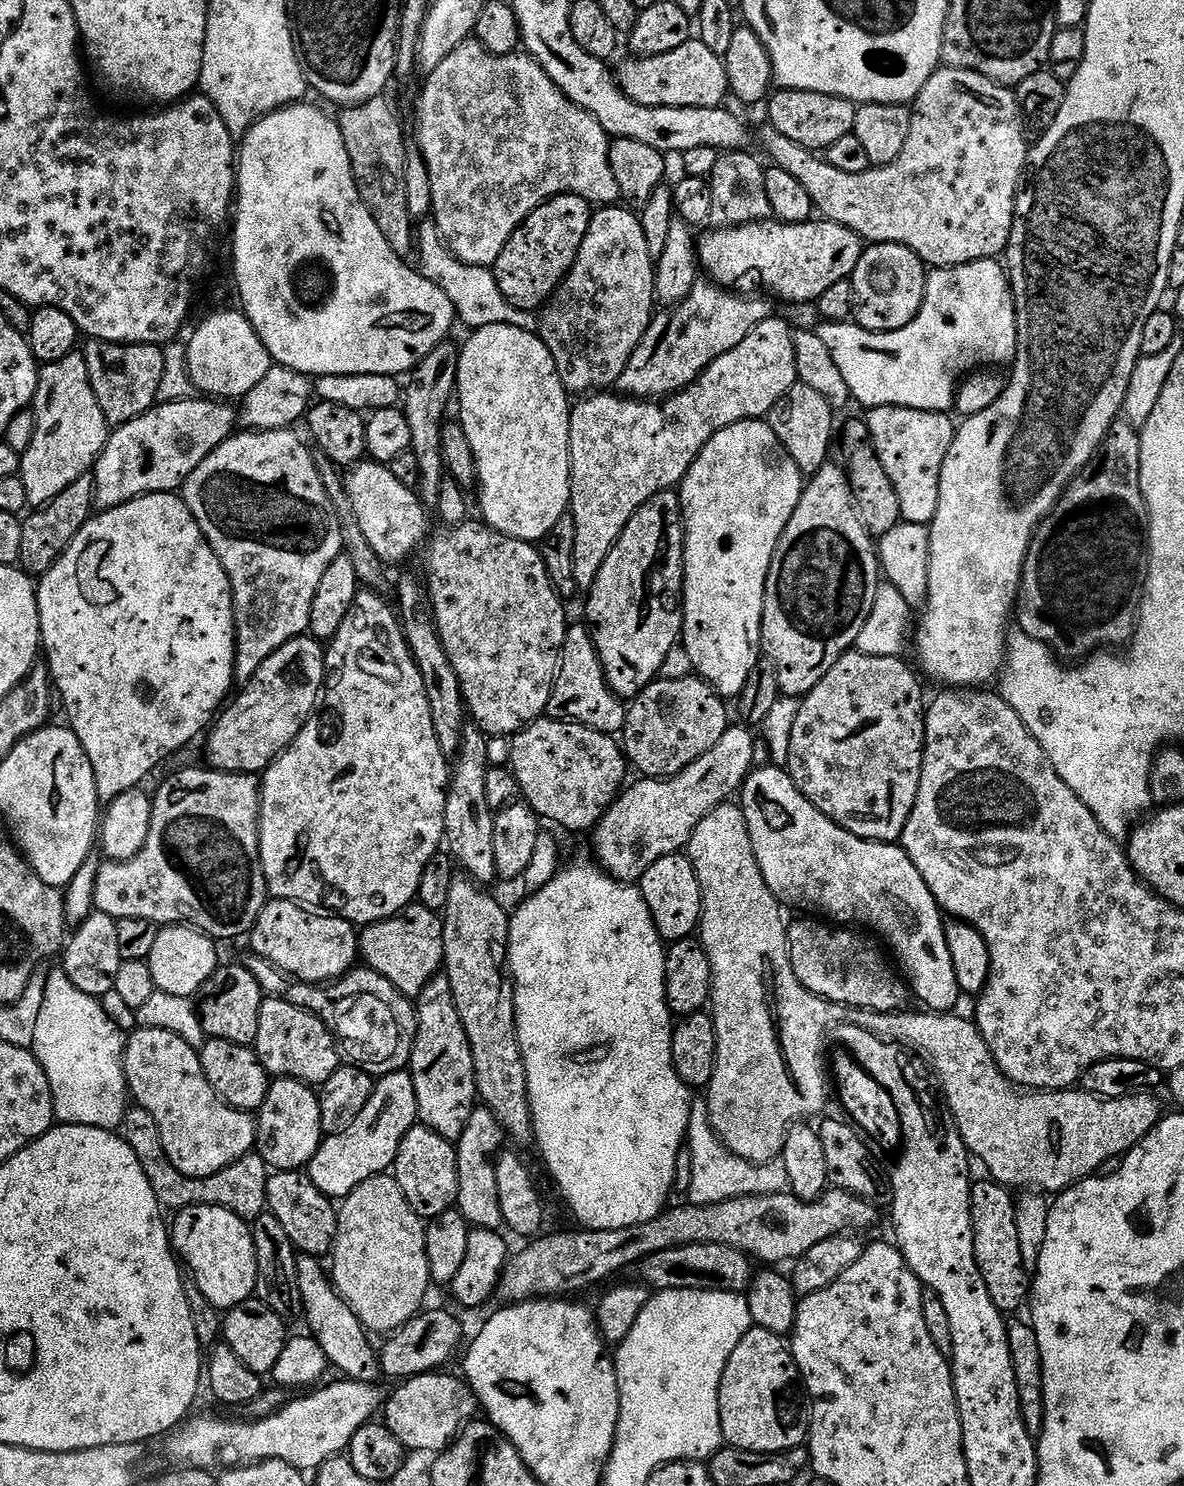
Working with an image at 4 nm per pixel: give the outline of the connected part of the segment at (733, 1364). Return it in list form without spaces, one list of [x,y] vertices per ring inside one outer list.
[[[753,1326],[734,1347],[722,1374],[720,1421],[724,1444],[740,1448],[743,1452],[755,1452],[761,1458],[768,1458],[773,1454],[787,1454],[792,1449],[801,1447],[806,1432],[805,1429],[800,1429],[800,1424],[796,1421],[796,1412],[792,1409],[792,1400],[788,1397],[795,1384],[798,1384],[798,1369],[789,1345],[769,1328]]]

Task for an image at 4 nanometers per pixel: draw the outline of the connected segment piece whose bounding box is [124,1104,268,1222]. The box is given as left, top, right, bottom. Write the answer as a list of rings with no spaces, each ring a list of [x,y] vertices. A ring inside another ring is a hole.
[[[133,1105],[125,1113],[125,1127],[133,1131],[128,1137],[129,1145],[144,1165],[144,1172],[148,1176],[155,1192],[157,1203],[171,1211],[183,1211],[185,1208],[198,1205],[212,1205],[228,1209],[238,1214],[242,1219],[252,1222],[265,1211],[267,1200],[265,1186],[268,1170],[264,1159],[258,1154],[249,1154],[222,1171],[206,1178],[190,1178],[182,1174],[176,1163],[169,1163],[160,1144],[160,1132],[156,1128],[154,1118],[140,1105]]]

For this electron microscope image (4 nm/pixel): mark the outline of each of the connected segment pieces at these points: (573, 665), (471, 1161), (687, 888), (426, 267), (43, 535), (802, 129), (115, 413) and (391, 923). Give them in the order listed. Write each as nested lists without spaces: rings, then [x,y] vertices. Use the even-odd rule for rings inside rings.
[[[576,648],[570,652],[563,657],[556,683],[552,685],[547,715],[560,721],[583,724],[585,728],[592,728],[595,732],[623,733],[628,722],[626,704],[609,688],[599,655],[595,651],[587,652],[584,648]]]
[[[487,1110],[473,1111],[464,1126],[464,1132],[460,1135],[458,1141],[458,1159],[460,1162],[458,1211],[467,1218],[472,1228],[500,1232],[505,1227],[502,1206],[499,1202],[496,1164],[493,1158],[496,1153],[501,1151],[500,1143],[503,1140],[506,1140],[504,1129]]]
[[[673,854],[663,856],[651,861],[647,865],[644,877],[638,880],[638,887],[644,896],[646,906],[650,906],[650,914],[656,923],[656,929],[660,931],[660,938],[665,942],[675,942],[677,940],[689,939],[700,927],[700,914],[702,905],[700,902],[700,883],[696,877],[695,870],[692,869],[692,861],[684,854]]]
[[[434,226],[428,228],[420,227],[416,232],[416,250],[420,252],[420,264],[418,263],[421,275],[439,286],[451,304],[455,306],[457,319],[461,327],[468,327],[469,331],[476,331],[492,324],[507,324],[508,313],[514,307],[501,293],[497,284],[495,273],[489,268],[474,267],[464,264],[451,252],[446,238],[448,232],[438,230]]]
[[[87,475],[80,480],[75,480],[69,488],[62,490],[62,494],[58,494],[48,504],[33,512],[36,513],[28,521],[25,519],[22,524],[24,533],[22,534],[22,550],[20,551],[19,563],[29,573],[43,574],[51,568],[57,556],[76,537],[78,528],[93,515],[93,477]]]
[[[780,90],[767,101],[766,107],[767,123],[786,134],[790,142],[798,142],[798,146],[809,150],[823,150],[838,142],[838,138],[846,138],[854,133],[857,105],[850,100],[843,100],[840,96]]]
[[[92,342],[89,345],[86,371],[89,377],[94,378],[96,396],[109,425],[125,424],[153,407],[164,373],[164,354],[159,347],[151,344],[123,345],[107,342]]]
[[[416,902],[404,909],[403,912],[391,916],[389,920],[379,920],[377,924],[367,925],[358,936],[358,952],[363,963],[373,968],[378,974],[382,974],[391,984],[396,985],[405,996],[409,998],[419,997],[423,987],[441,971],[439,959],[432,960],[432,951],[437,951],[438,944],[432,939],[438,936],[438,916],[433,909],[425,908],[423,904]]]

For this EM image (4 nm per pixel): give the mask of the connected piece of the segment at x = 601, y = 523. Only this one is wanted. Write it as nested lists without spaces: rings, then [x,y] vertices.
[[[779,316],[761,320],[732,352],[719,356],[695,382],[663,402],[629,398],[624,394],[589,395],[584,398],[589,400],[572,408],[570,514],[576,520],[577,589],[592,589],[602,562],[606,562],[630,518],[659,492],[675,489],[718,430],[743,420],[767,417],[778,401],[787,397],[799,381],[793,331]]]

